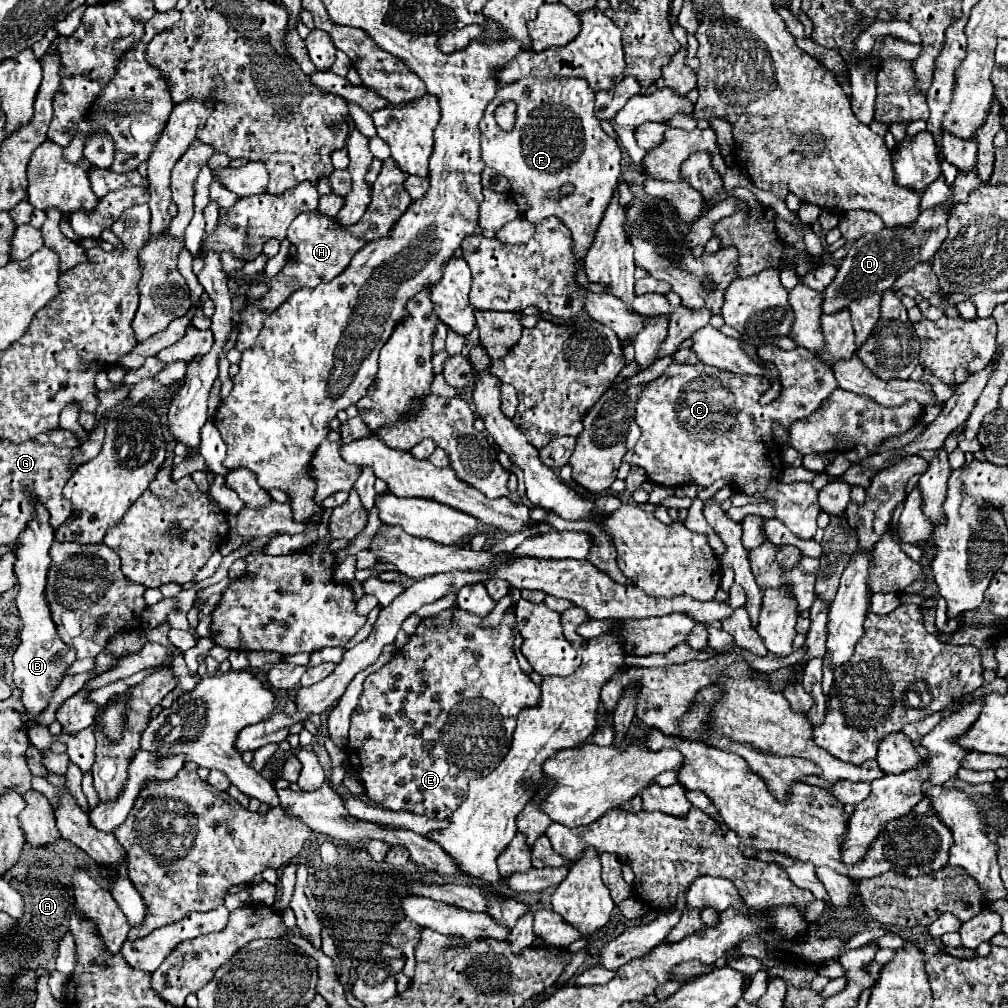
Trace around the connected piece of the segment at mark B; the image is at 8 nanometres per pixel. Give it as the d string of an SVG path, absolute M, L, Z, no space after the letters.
M35 503L33 519L27 523L27 529L13 543L15 559L17 559L13 565L15 567L13 571L17 577L17 585L19 585L15 605L17 605L19 617L23 621L21 645L17 647L17 651L13 655L13 665L15 665L13 681L21 689L23 705L27 709L27 713L31 713L31 715L39 715L47 707L57 685L63 681L65 669L75 661L75 651L71 651L59 639L59 635L55 631L55 623L51 619L51 611L47 607L47 601L43 599L43 587L47 585L47 567L51 563L49 547L53 543L53 537L55 537L55 531L49 525L49 515L47 515L45 507Z

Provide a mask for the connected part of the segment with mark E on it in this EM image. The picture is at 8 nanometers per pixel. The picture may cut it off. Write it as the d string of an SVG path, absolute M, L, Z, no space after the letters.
M451 607L433 619L423 619L423 623L417 627L415 635L409 639L409 643L403 649L399 649L383 669L379 669L377 673L369 675L365 679L359 703L351 713L351 727L349 727L349 737L347 737L347 745L345 745L345 755L351 761L351 769L357 771L359 779L363 781L367 799L371 803L375 803L377 807L391 809L391 811L419 813L419 815L427 815L431 819L447 819L463 803L463 799L467 795L467 783L475 777L489 775L503 761L503 757L507 755L507 751L511 747L513 729L515 729L519 711L525 707L535 707L539 703L539 695L541 695L539 685L535 685L521 671L517 657L513 653L513 641L515 641L513 631L511 631L511 627L515 625L513 609L509 609L505 613L501 625L495 629L481 627L481 621L483 619L479 619L477 615L467 615L467 611L459 611L459 607Z

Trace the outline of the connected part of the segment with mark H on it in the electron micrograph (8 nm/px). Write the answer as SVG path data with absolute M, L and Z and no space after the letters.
M389 157L383 161L383 169L377 177L377 181L373 183L373 193L371 193L371 205L367 207L365 215L351 227L339 227L337 223L333 223L331 217L323 217L319 211L313 211L309 215L299 215L293 219L287 239L297 247L297 253L293 257L287 259L285 267L281 269L279 275L271 277L271 279L263 279L269 285L269 291L263 299L251 303L245 307L243 311L243 319L239 325L239 337L235 343L237 351L245 351L247 347L251 347L251 343L255 343L263 319L269 317L293 291L301 289L301 287L317 287L319 283L327 283L333 277L337 277L353 259L353 255L363 249L369 241L375 241L377 237L387 235L387 231L395 225L395 221L407 211L407 207L411 205L411 197L407 195L407 191L403 189L403 183L409 175L405 171L399 171L397 163Z

